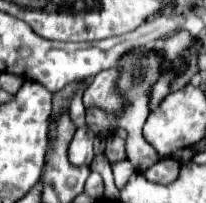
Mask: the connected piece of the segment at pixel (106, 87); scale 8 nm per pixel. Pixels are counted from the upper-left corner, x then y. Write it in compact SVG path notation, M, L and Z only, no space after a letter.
M105 70L101 74L97 74L97 78L87 86L85 94L83 94L83 104L89 106L99 106L107 112L117 114L123 108L123 98L121 94L117 94L117 90L113 90L113 82L117 78L117 70Z

